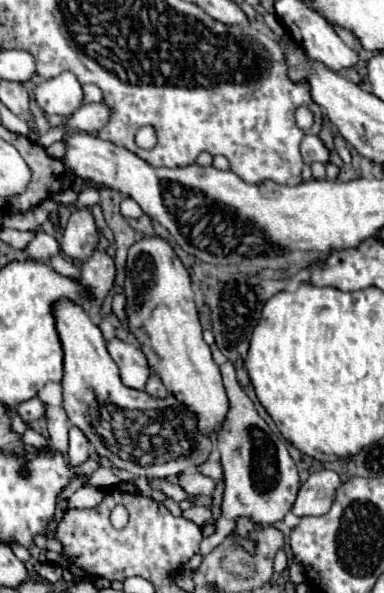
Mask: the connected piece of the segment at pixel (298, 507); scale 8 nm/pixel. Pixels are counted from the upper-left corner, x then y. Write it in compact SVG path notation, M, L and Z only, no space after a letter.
M315 471L301 485L297 501L293 505L293 513L299 517L305 515L323 515L331 509L331 501L335 499L335 491L339 489L341 479L335 471Z

